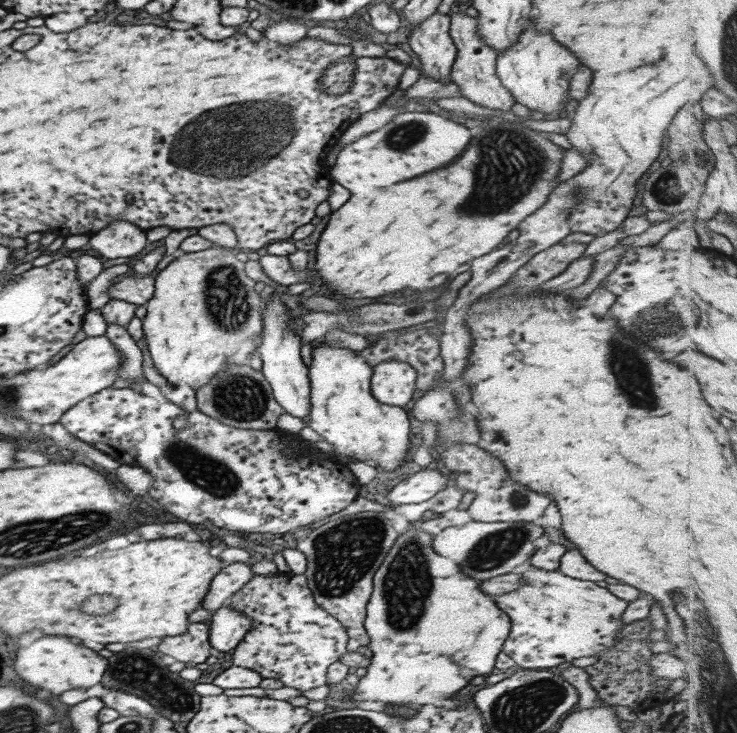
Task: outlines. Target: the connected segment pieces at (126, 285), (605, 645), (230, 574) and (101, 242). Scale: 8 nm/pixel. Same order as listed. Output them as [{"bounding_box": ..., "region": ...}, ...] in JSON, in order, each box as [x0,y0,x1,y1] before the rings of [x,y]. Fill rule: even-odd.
[{"bounding_box":[109,275,155,305],"region":[[[151,275],[145,277],[131,276],[114,283],[109,290],[111,298],[125,300],[135,305],[144,305],[153,296],[155,291],[155,278]]]},{"bounding_box":[496,565,629,671],"region":[[[532,565],[524,572],[524,584],[496,598],[510,616],[512,632],[504,652],[522,669],[546,671],[552,666],[604,654],[617,644],[623,628],[622,615],[629,605],[606,588],[588,580],[565,576],[559,570],[540,570]]]},{"bounding_box":[202,563,254,612],"region":[[[232,563],[226,564],[223,569],[214,576],[210,583],[210,590],[204,597],[202,608],[214,612],[226,604],[234,593],[242,589],[254,573],[250,569],[249,563]]]},{"bounding_box":[88,221,148,258],"region":[[[110,221],[102,230],[90,235],[88,246],[97,250],[106,258],[128,258],[137,257],[148,244],[147,231],[139,226],[133,225],[130,221]]]}]

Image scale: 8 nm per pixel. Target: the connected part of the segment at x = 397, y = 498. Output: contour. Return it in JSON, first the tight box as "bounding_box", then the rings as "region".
{"bounding_box":[387,468,448,505],"region":[[[424,468],[396,484],[387,498],[392,505],[411,505],[432,498],[448,483],[447,475],[442,475],[437,469]]]}

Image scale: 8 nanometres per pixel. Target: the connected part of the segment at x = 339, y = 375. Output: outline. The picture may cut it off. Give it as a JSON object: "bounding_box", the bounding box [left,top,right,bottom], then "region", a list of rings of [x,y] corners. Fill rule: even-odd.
{"bounding_box":[309,337,414,471],"region":[[[324,337],[318,339],[319,343],[315,349],[311,350],[312,361],[309,369],[309,377],[310,377],[310,422],[309,427],[312,430],[315,430],[323,437],[323,439],[330,443],[332,447],[334,447],[335,454],[338,455],[346,455],[352,457],[356,461],[366,462],[366,460],[375,460],[377,467],[382,468],[386,471],[401,471],[402,466],[411,459],[411,454],[408,452],[410,450],[408,435],[411,432],[411,427],[414,424],[413,419],[410,417],[410,414],[404,411],[402,407],[387,405],[381,402],[378,402],[374,395],[371,393],[371,376],[373,375],[373,368],[359,355],[358,351],[346,349],[346,348],[338,348],[338,347],[327,347],[326,342],[324,341]]]}

